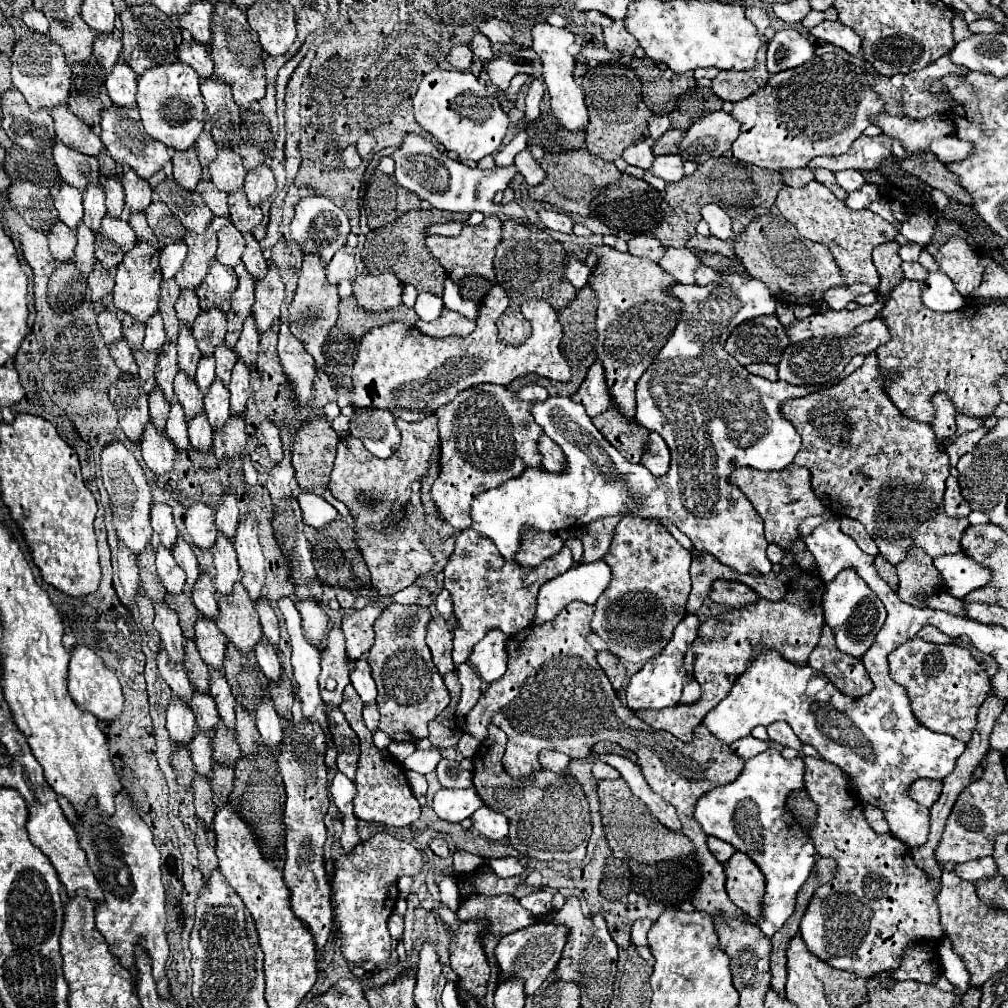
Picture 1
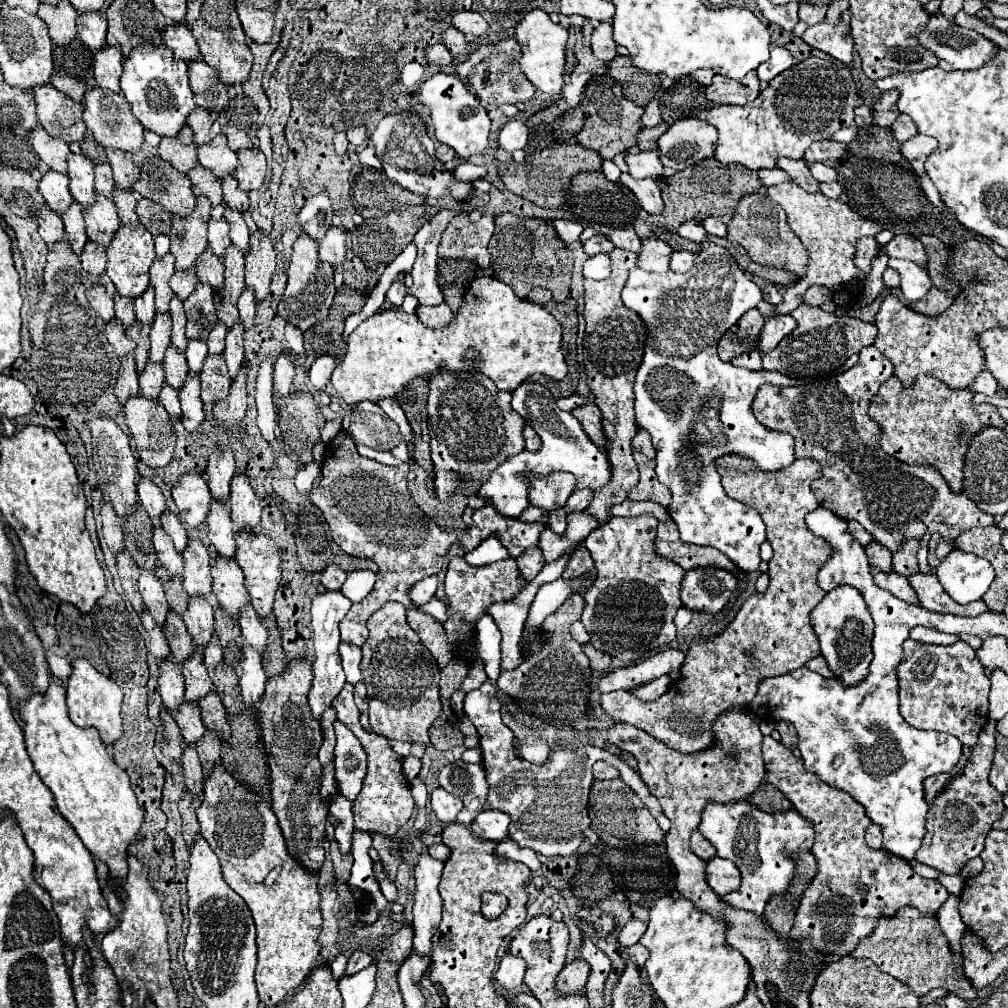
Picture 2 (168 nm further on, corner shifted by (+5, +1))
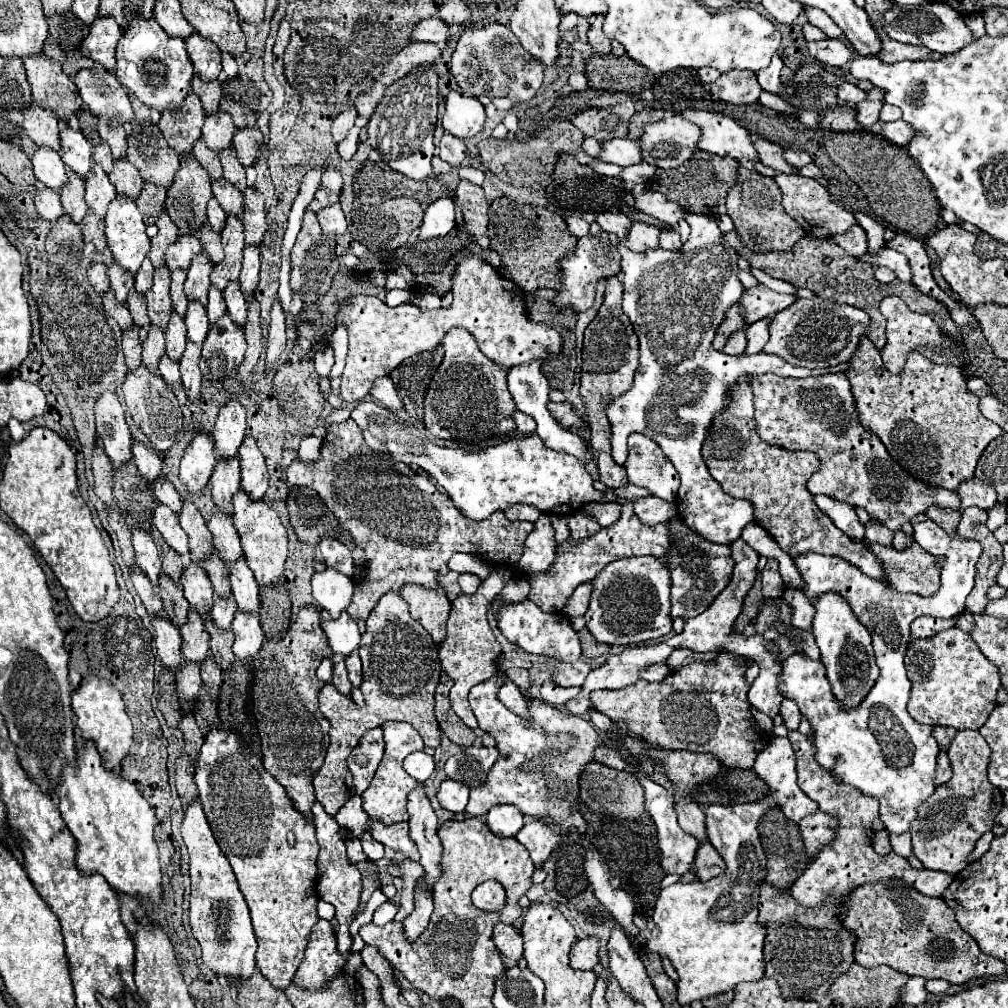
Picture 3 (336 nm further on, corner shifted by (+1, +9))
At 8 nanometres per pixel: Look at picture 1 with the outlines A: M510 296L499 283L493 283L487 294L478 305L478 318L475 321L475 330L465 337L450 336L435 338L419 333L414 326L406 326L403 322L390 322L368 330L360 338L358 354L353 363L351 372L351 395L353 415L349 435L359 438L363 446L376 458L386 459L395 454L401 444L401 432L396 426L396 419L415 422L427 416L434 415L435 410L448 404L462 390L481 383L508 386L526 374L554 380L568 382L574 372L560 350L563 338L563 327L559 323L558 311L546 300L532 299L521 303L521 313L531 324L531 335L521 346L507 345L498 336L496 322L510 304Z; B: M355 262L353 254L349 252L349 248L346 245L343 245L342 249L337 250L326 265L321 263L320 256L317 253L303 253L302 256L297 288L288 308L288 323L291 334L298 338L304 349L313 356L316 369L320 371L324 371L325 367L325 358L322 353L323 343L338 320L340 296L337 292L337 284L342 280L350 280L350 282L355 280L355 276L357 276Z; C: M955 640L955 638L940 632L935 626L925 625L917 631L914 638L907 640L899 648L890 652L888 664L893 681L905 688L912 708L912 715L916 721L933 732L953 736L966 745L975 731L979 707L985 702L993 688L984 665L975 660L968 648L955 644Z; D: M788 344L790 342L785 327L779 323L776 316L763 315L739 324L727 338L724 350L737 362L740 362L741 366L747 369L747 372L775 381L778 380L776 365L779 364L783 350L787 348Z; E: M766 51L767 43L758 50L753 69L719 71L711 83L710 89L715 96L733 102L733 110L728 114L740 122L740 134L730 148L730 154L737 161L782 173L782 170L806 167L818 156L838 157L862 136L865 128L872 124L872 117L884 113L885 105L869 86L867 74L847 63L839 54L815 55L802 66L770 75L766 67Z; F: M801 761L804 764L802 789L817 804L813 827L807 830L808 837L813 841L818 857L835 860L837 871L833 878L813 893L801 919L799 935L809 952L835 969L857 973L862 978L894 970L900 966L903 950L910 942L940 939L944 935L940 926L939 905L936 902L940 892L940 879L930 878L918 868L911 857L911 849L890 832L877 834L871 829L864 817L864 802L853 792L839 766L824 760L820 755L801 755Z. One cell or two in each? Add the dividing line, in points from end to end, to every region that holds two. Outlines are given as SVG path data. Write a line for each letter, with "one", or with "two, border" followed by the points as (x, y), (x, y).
A: two, border (354, 409), (356, 407), (381, 407), (387, 409), (396, 418)
B: two, border (325, 265), (326, 279), (331, 284), (336, 285)
C: two, border (916, 635), (930, 642), (941, 644), (954, 643)
D: two, border (775, 365), (767, 362), (753, 362), (748, 363), (744, 367)
E: two, border (770, 75), (762, 89), (758, 89), (749, 97), (733, 103)
F: one

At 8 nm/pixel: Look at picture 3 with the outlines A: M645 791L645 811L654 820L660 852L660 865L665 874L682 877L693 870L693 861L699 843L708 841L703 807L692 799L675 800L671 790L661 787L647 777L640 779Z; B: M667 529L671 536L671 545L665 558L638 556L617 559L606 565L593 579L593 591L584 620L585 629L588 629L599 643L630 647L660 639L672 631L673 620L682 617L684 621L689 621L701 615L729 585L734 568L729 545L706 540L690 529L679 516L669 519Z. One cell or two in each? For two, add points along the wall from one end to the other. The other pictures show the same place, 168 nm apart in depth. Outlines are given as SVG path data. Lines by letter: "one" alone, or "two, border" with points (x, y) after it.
A: two, border (675, 800), (673, 808), (677, 822), (697, 840), (698, 844)
B: two, border (663, 558), (664, 565), (670, 576), (669, 616), (672, 620)

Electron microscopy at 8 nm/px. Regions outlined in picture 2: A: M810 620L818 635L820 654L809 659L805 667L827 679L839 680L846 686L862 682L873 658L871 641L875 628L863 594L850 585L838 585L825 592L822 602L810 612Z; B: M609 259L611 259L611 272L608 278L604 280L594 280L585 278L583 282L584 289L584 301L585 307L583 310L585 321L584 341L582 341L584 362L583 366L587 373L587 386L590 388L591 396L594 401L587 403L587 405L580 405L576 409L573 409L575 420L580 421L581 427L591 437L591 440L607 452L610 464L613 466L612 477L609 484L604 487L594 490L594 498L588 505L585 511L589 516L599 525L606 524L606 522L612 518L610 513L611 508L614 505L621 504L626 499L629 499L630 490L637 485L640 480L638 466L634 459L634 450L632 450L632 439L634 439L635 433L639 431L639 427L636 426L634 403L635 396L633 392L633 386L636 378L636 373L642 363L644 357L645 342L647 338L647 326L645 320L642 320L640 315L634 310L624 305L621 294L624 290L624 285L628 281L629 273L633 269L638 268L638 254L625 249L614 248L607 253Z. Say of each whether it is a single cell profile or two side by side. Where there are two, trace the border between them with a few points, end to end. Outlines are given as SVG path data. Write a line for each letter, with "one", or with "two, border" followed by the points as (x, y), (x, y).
A: two, border (820, 653), (828, 666), (837, 679)
B: two, border (594, 401), (601, 413), (602, 426), (608, 438), (608, 446), (604, 449)

